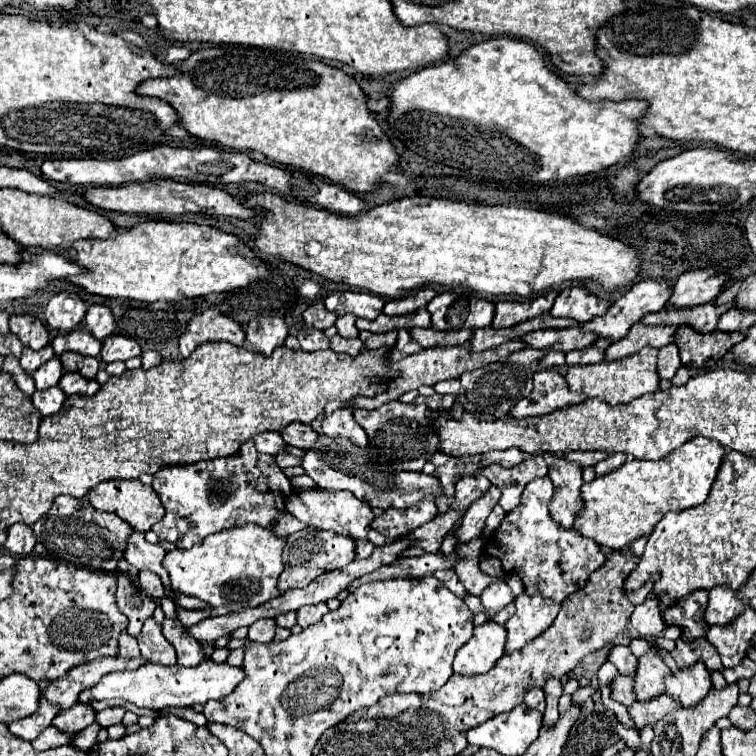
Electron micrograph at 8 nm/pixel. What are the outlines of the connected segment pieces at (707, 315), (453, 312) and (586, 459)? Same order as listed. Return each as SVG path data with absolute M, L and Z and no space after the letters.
M704 303L696 307L686 307L686 309L662 309L658 313L648 313L640 323L644 325L690 325L700 333L710 333L716 329L716 323L722 313L732 309L734 303L726 305L716 305L716 303Z
M446 291L428 303L432 327L440 331L478 329L488 327L494 317L494 303L480 299L472 293Z
M572 451L564 455L568 461L578 463L580 467L588 467L588 465L596 465L600 459L606 457L606 453L602 451Z

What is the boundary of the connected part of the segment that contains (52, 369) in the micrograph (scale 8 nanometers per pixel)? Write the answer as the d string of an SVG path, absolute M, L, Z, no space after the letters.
M54 357L54 359L50 359L48 363L40 365L40 367L32 373L34 383L36 383L36 389L44 391L44 389L48 389L48 387L52 387L52 385L58 385L62 373L64 373L64 369L62 369L62 363L60 363L58 357Z

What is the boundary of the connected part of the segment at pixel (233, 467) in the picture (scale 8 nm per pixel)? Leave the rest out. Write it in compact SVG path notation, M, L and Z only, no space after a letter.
M252 441L242 443L236 455L162 467L154 475L152 487L166 509L166 515L152 527L152 531L158 533L160 541L170 541L180 549L200 543L206 535L246 523L268 527L280 537L288 537L306 527L284 511L284 495L290 495L292 491L290 481L280 471L274 457L258 453Z

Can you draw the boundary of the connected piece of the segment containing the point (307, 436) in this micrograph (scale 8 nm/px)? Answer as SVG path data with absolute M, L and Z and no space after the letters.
M290 423L286 425L282 431L280 431L282 439L286 445L292 445L292 447L300 447L300 449L308 449L308 447L316 447L316 437L318 433L310 427L310 425L304 425L304 423Z

